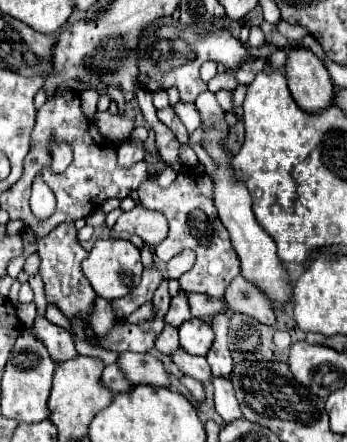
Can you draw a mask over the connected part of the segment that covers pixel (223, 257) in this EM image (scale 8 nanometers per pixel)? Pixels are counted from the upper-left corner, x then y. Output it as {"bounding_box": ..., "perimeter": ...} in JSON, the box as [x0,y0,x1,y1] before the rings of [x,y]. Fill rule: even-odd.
{"bounding_box":[138,175,240,299],"perimeter":[[[178,175],[176,183],[162,189],[156,183],[156,177],[146,179],[146,183],[138,189],[140,203],[148,209],[164,213],[170,225],[168,237],[154,247],[154,253],[162,261],[170,261],[174,255],[178,255],[182,249],[194,249],[198,259],[192,267],[192,271],[184,273],[180,281],[180,289],[186,293],[206,293],[210,297],[222,299],[228,283],[240,275],[240,261],[236,251],[232,249],[232,243],[228,239],[228,233],[218,219],[218,213],[212,203],[212,181],[208,175],[192,177],[192,175]]]}

